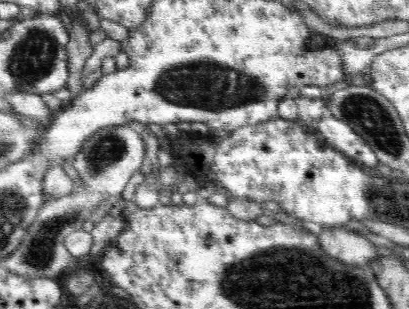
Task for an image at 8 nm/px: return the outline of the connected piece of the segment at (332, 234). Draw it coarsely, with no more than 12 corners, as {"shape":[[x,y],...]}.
{"shape":[[342,226],[323,229],[318,242],[343,264],[378,257],[373,241]]}

